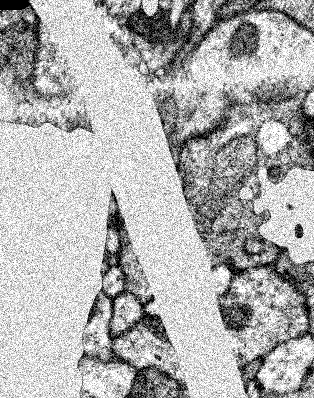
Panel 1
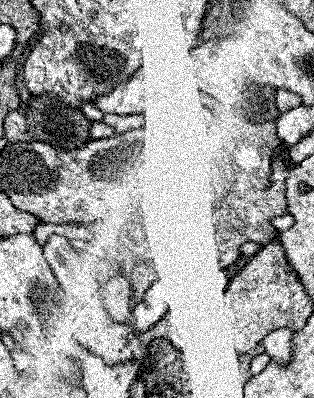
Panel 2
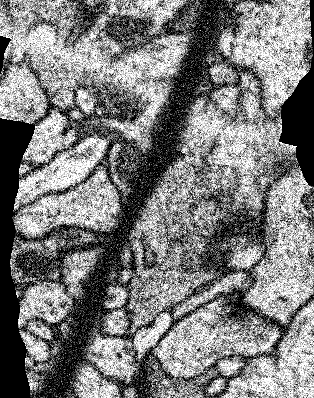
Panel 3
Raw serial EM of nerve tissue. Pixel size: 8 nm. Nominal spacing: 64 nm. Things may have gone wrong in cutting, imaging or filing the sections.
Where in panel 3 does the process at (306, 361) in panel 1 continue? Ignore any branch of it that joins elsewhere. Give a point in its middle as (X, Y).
(230, 367)

